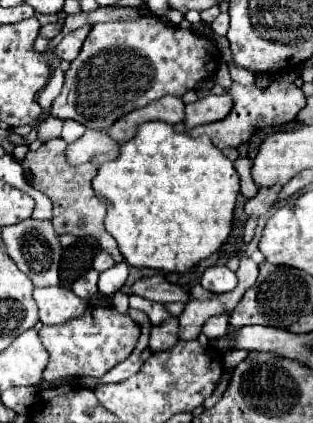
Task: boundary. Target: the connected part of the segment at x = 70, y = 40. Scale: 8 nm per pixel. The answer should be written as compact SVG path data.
M86 24L86 26L82 26L82 28L78 28L78 30L66 34L66 36L62 38L62 42L56 46L54 54L56 54L58 58L62 58L62 60L72 62L72 60L78 56L78 52L80 52L80 48L82 48L82 44L84 44L84 40L86 40L86 36L88 36L90 30L92 30L92 26Z

